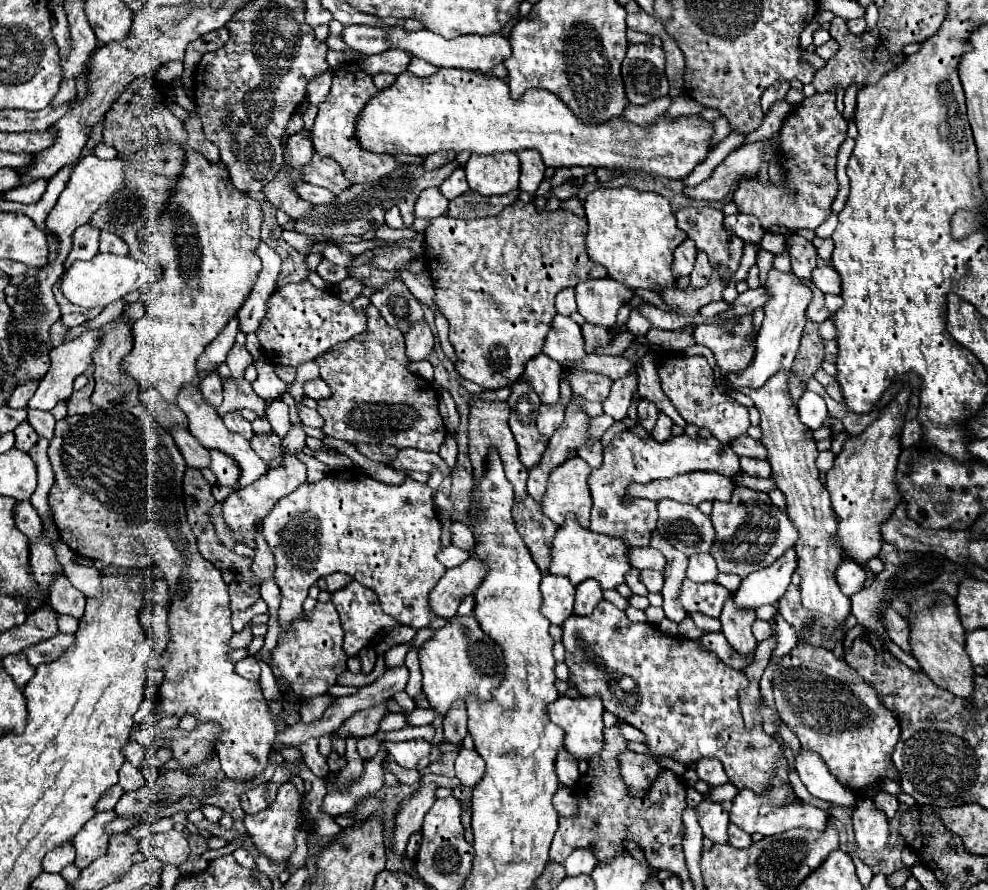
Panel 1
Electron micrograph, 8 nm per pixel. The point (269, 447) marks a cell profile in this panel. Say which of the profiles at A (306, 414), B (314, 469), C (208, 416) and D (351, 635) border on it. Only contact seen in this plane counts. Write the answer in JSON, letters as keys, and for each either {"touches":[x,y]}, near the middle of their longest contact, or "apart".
{"A":"apart","B":"apart","C":{"touches":[256,453]},"D":"apart"}

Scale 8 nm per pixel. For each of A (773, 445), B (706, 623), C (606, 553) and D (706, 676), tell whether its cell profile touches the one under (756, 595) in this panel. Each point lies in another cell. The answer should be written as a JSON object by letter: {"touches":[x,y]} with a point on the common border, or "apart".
{"A":{"touches":[797,559]},"B":"apart","C":"apart","D":"apart"}

